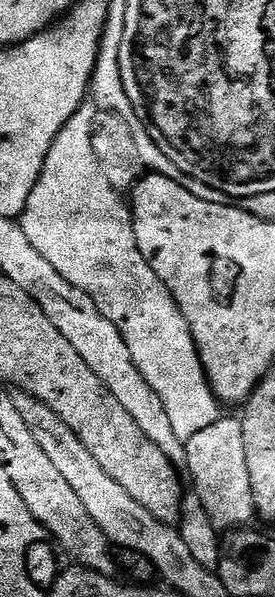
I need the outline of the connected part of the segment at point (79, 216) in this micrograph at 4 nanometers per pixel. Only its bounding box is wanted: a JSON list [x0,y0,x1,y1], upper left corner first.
[18,104,222,443]

